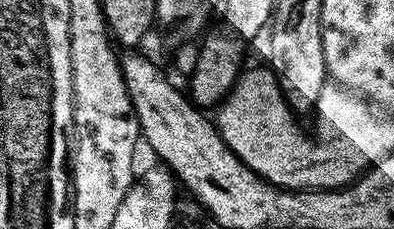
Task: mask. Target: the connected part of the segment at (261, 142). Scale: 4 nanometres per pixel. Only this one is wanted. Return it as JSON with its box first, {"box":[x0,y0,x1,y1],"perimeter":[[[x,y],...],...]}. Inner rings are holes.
{"box":[214,68,308,187],"perimeter":[[[271,68],[252,69],[243,74],[230,94],[214,113],[216,130],[222,139],[259,177],[281,187],[296,187],[307,175],[308,161],[300,157],[304,145],[300,142],[300,129],[292,122],[294,113],[286,104],[286,98]]]}

